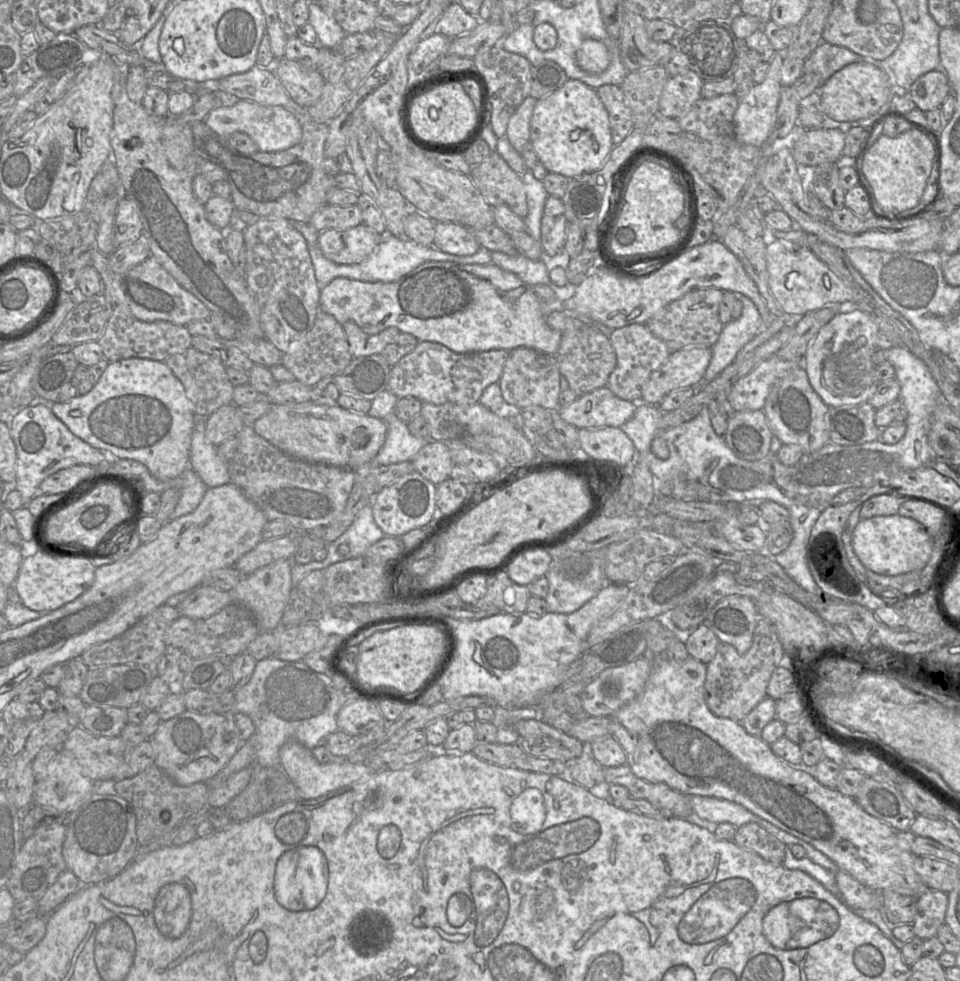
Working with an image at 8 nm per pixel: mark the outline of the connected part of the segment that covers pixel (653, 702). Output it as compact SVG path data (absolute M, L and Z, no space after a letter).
M665 657L654 658L652 671L642 692L633 701L608 716L610 722L610 735L612 735L624 749L627 756L626 764L637 777L651 783L664 783L684 795L712 796L741 804L776 827L808 842L829 857L836 864L838 870L847 872L861 884L871 889L877 891L890 889L908 896L919 896L925 890L929 890L914 871L913 864L916 856L910 851L902 848L897 840L897 831L900 830L894 829L889 824L865 812L854 798L846 796L836 789L831 789L822 785L814 778L807 768L804 768L803 766L793 766L778 757L773 753L769 744L763 741L761 737L750 735L740 722L733 721L729 718L719 717L712 713L708 708L705 699L706 674L707 665L691 657L682 663L669 661Z

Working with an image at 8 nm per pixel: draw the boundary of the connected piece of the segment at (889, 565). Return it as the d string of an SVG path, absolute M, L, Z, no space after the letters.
M897 515L861 519L852 534L852 547L860 562L869 570L896 576L922 569L933 551L933 539L916 520Z

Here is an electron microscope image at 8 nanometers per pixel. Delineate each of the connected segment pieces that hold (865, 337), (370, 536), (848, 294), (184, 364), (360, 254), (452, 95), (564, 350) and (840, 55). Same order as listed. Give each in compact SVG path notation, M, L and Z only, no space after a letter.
M855 309L835 315L819 330L809 344L802 359L802 367L806 371L812 388L828 407L868 403L868 399L875 393L880 383L873 376L873 355L877 351L878 334L879 327L871 317L864 311Z
M368 504L361 509L351 526L329 544L327 556L323 561L312 560L306 564L292 562L292 588L296 588L300 581L313 570L323 570L334 563L363 556L370 546L384 537L385 534L373 518L371 504Z
M772 241L766 246L768 286L783 313L798 318L828 304L853 302L854 290L809 247L800 248L790 250L779 241Z
M192 345L183 352L169 356L165 363L181 381L186 396L193 403L198 418L207 418L222 406L233 403L235 386L230 382L226 368L218 359L199 351Z
M364 224L349 229L326 229L319 233L322 254L337 264L363 262L381 242L382 236Z
M447 82L413 93L408 104L408 122L411 129L423 139L433 142L456 142L473 128L476 112L471 98L461 83Z
M574 326L573 329L563 331L555 356L560 373L578 396L607 386L609 376L616 366L616 353L609 337L593 326Z
M822 41L804 61L802 74L814 73L827 81L838 70L858 62L859 58L850 49Z

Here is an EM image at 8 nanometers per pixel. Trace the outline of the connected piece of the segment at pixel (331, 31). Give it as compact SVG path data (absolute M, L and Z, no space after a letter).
M317 2L308 3L308 23L313 26L321 48L336 49L346 32Z

